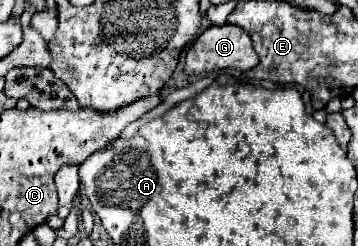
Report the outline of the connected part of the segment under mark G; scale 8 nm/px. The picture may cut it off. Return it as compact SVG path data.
M223 24L223 26L209 26L187 50L185 56L185 72L187 74L209 74L209 72L219 72L223 68L237 68L237 70L251 70L259 64L257 52L251 46L249 34L235 26L235 24Z

